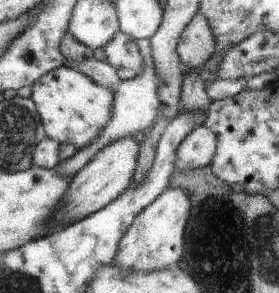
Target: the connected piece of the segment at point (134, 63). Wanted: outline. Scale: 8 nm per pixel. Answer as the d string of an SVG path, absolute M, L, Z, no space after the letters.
M119 31L103 47L105 61L114 67L121 81L138 77L144 69L144 59L135 40L134 37Z

